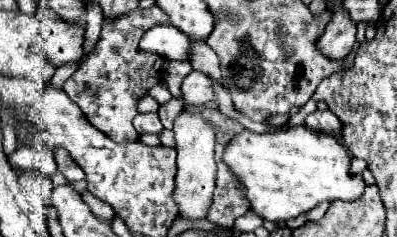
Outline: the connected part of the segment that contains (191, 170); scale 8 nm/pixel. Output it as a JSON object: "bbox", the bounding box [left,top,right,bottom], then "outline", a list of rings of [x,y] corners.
{"bbox":[173,112,217,220],"outline":[[[181,112],[175,118],[175,150],[177,150],[177,176],[175,176],[175,190],[173,200],[177,202],[179,216],[189,220],[207,218],[209,208],[213,204],[213,190],[217,180],[217,162],[215,162],[215,132],[213,128],[201,118],[201,114]]]}

